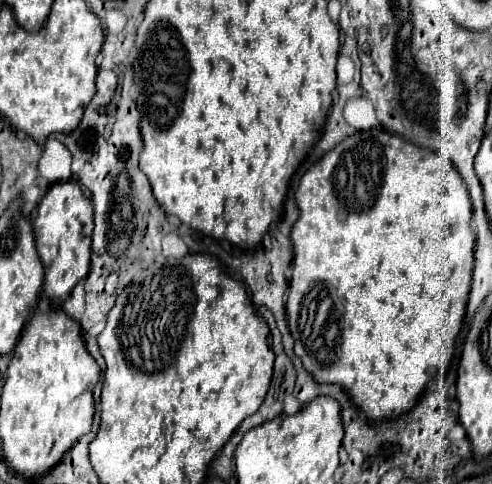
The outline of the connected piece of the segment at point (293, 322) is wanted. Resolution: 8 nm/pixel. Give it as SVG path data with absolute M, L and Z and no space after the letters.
M384 129L360 131L344 139L330 153L326 153L318 163L314 163L308 169L308 173L300 179L300 185L296 189L300 217L290 235L294 243L294 263L292 263L290 293L286 301L288 327L294 337L294 353L302 357L306 371L310 371L318 383L336 383L344 387L352 397L352 401L356 403L356 407L364 411L366 417L372 421L396 419L398 415L408 413L414 407L426 383L436 373L442 373L448 367L456 347L456 337L462 329L464 315L466 315L466 303L468 303L472 267L474 267L472 251L476 243L476 235L472 233L472 225L470 225L472 219L470 191L462 181L460 173L454 169L454 165L448 165L446 173L430 173L428 161L424 161L424 157L426 157L424 149L414 147L406 139L394 139Z

